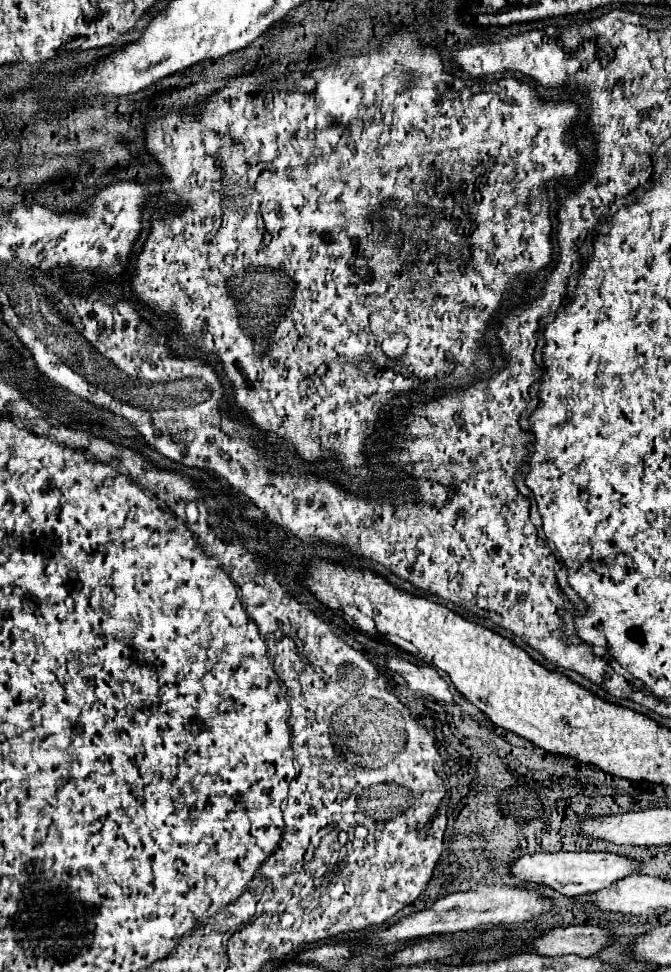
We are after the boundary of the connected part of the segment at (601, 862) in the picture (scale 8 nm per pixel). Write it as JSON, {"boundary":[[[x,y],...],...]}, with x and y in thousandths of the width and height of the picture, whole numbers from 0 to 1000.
{"boundary":[[[829,877],[829,879],[781,879],[760,889],[760,901],[775,903],[784,909],[817,912],[841,922],[864,922],[906,914],[912,907],[948,897],[954,887],[924,883],[906,877]]]}

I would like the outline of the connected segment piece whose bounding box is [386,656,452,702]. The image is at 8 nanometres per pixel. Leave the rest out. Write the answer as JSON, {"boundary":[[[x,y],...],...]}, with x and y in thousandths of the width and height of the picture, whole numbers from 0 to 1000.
{"boundary":[[[581,675],[581,677],[575,677],[575,685],[587,693],[596,693],[602,700],[608,700],[608,706],[614,710],[641,714],[662,722],[674,722],[674,716],[668,712],[668,702],[641,683],[617,683],[602,677]]]}

